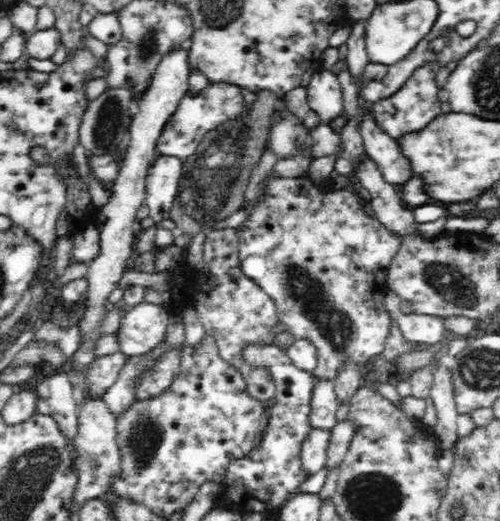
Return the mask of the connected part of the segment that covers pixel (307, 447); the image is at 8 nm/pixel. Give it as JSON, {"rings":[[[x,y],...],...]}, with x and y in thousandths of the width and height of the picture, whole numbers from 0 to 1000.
{"rings":[[[624,818],[618,833],[602,850],[606,894],[622,906],[622,912],[654,893],[652,879],[662,835],[662,821]]]}

